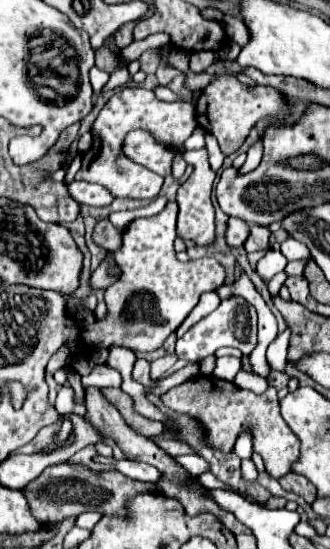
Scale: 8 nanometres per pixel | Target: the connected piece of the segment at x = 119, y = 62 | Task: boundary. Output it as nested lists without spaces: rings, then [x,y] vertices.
[[[105,44],[99,50],[95,50],[95,66],[101,68],[101,70],[105,70],[105,72],[109,72],[109,74],[113,70],[117,70],[117,68],[125,68],[127,64],[129,64],[129,60],[125,60],[121,54],[113,52]]]

